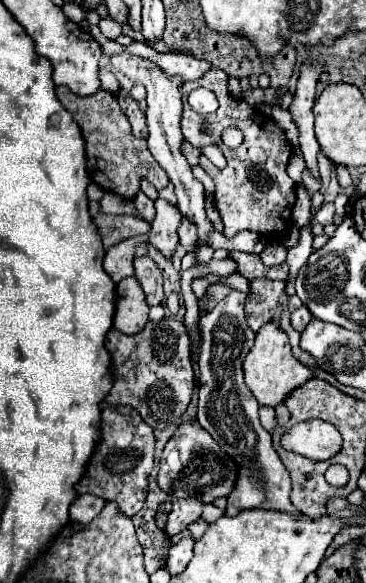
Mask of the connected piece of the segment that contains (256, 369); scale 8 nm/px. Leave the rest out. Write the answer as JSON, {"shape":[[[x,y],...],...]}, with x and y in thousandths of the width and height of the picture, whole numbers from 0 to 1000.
{"shape":[[[749,554],[716,557],[716,564],[699,571],[699,588],[672,609],[661,633],[667,633],[667,654],[678,667],[689,671],[699,688],[721,698],[754,698],[776,691],[792,671],[814,667],[825,657],[836,657],[852,647],[852,636],[836,626],[825,626],[814,616],[803,616],[787,592],[787,575],[765,564],[765,557]]]}

